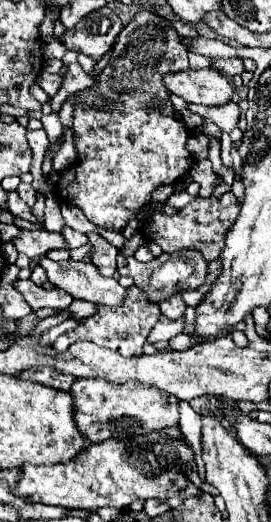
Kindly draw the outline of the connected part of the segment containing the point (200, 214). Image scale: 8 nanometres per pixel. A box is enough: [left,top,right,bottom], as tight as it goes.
[142,192,240,262]

